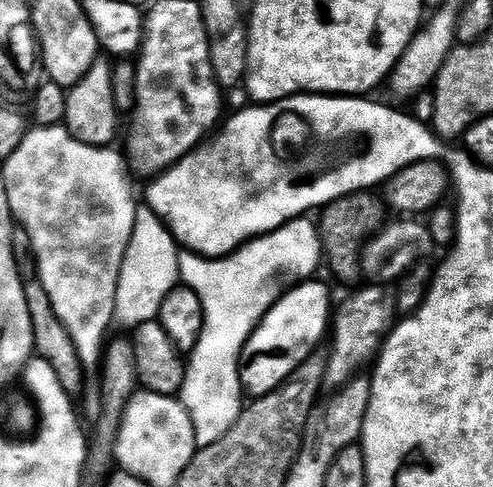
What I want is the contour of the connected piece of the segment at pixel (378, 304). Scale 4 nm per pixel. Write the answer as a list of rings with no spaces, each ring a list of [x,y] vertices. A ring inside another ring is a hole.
[[[368,286],[372,288],[364,288],[361,292],[356,292],[344,305],[340,308],[340,317],[335,317],[334,332],[336,328],[336,337],[332,340],[332,352],[328,356],[328,368],[324,371],[322,381],[323,387],[331,390],[339,390],[348,383],[349,380],[359,377],[364,367],[371,365],[373,361],[379,357],[380,349],[388,335],[394,327],[394,321],[397,319],[395,295],[387,287],[384,286]]]

